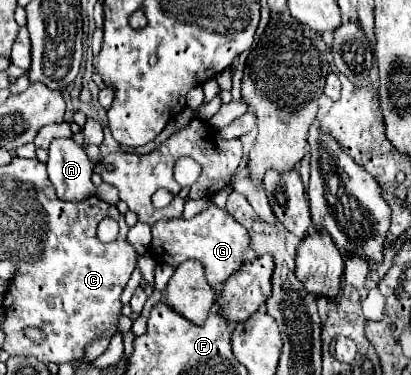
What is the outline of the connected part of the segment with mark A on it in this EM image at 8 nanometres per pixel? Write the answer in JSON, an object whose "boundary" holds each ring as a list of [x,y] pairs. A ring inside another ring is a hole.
{"boundary":[[[72,137],[50,143],[50,159],[46,165],[48,177],[62,201],[82,201],[96,193],[92,183],[94,163],[86,155],[86,149]]]}

